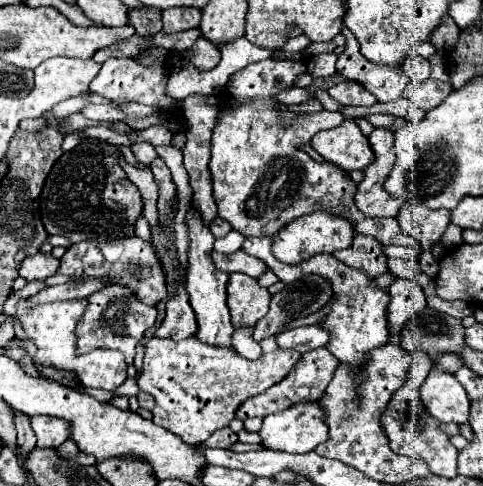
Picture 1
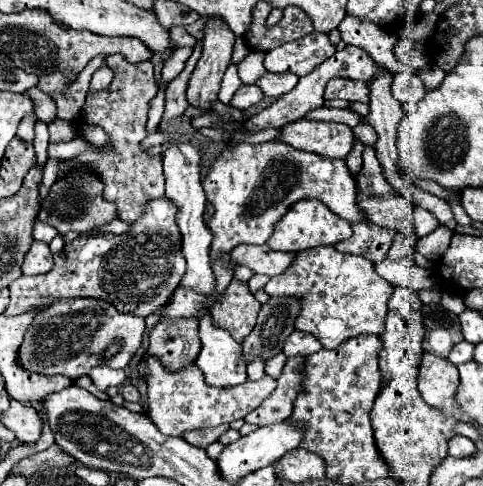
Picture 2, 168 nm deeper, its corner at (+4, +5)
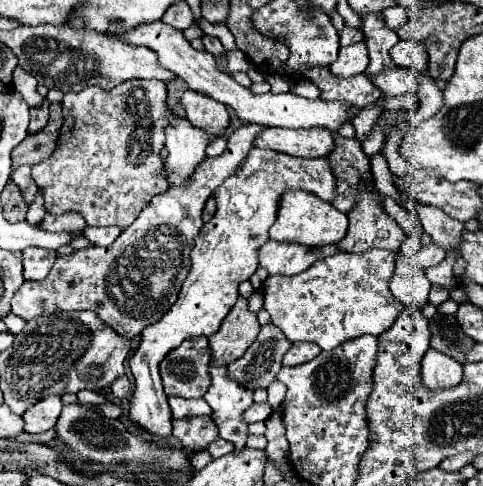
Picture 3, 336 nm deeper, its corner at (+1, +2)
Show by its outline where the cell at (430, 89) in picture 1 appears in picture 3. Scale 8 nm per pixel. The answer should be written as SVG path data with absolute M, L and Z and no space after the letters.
M394 67L386 73L378 73L372 77L372 83L384 93L384 95L406 95L414 93L418 89L418 83L414 79L414 73L410 69Z

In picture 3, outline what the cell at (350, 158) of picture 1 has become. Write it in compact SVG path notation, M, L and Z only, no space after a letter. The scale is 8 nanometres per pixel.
M264 129L254 145L301 158L328 157L334 149L334 139L328 129Z

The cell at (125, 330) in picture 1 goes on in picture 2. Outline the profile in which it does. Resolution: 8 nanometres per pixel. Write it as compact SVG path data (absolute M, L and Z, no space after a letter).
M69 298L67 302L55 302L43 314L35 318L35 322L29 326L25 334L25 342L19 350L19 360L29 372L39 374L63 374L69 380L75 380L79 376L89 374L89 370L97 364L105 364L109 368L127 368L135 352L141 348L145 332L145 318L135 314L121 314L111 306L109 302L103 302L101 298Z

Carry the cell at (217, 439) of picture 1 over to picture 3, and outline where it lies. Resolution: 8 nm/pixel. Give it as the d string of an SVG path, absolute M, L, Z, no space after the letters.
M188 417L172 421L172 435L190 451L204 451L210 441L218 439L218 429L210 417Z

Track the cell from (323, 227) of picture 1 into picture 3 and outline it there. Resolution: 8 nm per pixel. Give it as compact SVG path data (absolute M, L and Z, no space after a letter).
M290 189L284 193L284 197L280 197L278 219L270 229L270 239L286 241L286 243L300 243L308 247L322 247L322 245L340 243L346 231L348 231L346 213L334 209L328 201L322 201L320 197L314 197L300 189Z

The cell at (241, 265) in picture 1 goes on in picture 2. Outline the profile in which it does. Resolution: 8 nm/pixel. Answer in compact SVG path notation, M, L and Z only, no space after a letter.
M241 244L231 250L231 260L237 264L243 264L251 268L257 274L267 274L267 276L277 276L281 274L293 260L295 254L283 254L275 252L269 246L247 246Z

